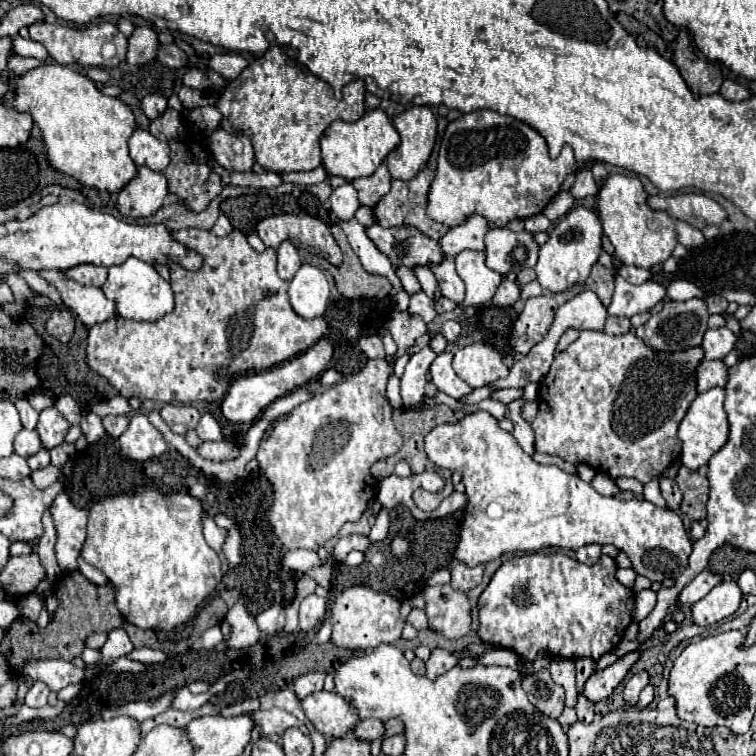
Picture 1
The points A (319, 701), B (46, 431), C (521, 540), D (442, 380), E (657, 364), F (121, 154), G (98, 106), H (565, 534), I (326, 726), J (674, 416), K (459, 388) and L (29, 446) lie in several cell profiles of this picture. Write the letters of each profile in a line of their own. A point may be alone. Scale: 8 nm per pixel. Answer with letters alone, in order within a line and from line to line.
A I
B
C H
D K
E J
F G
L

